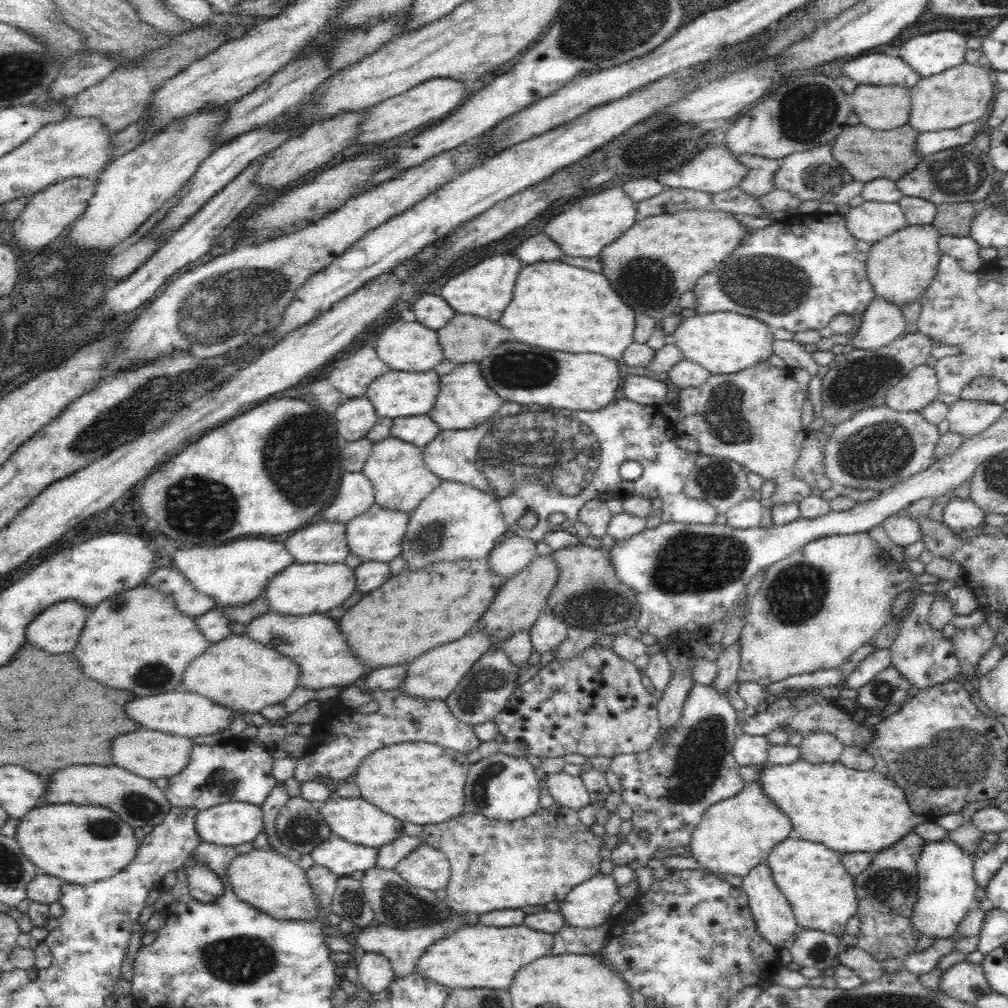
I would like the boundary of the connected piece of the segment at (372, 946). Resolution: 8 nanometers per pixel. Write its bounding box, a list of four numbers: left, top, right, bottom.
[354,913,478,979]

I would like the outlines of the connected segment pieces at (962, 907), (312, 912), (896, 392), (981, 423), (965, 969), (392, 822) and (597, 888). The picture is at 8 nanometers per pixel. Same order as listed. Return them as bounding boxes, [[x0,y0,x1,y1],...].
[[911,838,976,939],[226,848,318,921],[885,365,939,412],[946,399,1004,438],[938,960,990,1003],[316,793,404,849],[560,873,620,928]]

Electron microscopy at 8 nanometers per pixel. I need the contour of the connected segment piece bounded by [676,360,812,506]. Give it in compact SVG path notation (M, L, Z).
M760 360L740 372L734 372L734 374L714 374L708 376L708 380L704 380L700 386L688 386L686 388L679 389L679 396L676 404L676 407L679 412L679 420L686 426L686 432L684 434L689 434L692 438L695 438L697 441L698 447L697 451L708 456L719 456L722 458L733 460L738 464L742 464L748 471L755 472L760 475L764 481L772 481L775 485L775 490L770 497L772 506L790 504L792 502L800 503L802 499L806 499L811 496L812 488L806 484L804 481L800 481L794 477L794 467L796 460L798 460L800 448L805 439L806 433L804 430L801 430L800 418L802 408L805 403L804 399L804 390L798 384L798 381L795 379L795 376L790 374L790 367L785 366L784 368L773 366L772 363L769 363L768 360Z

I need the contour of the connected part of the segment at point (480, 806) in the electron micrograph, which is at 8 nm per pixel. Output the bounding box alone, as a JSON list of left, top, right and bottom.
[463,751,541,821]

